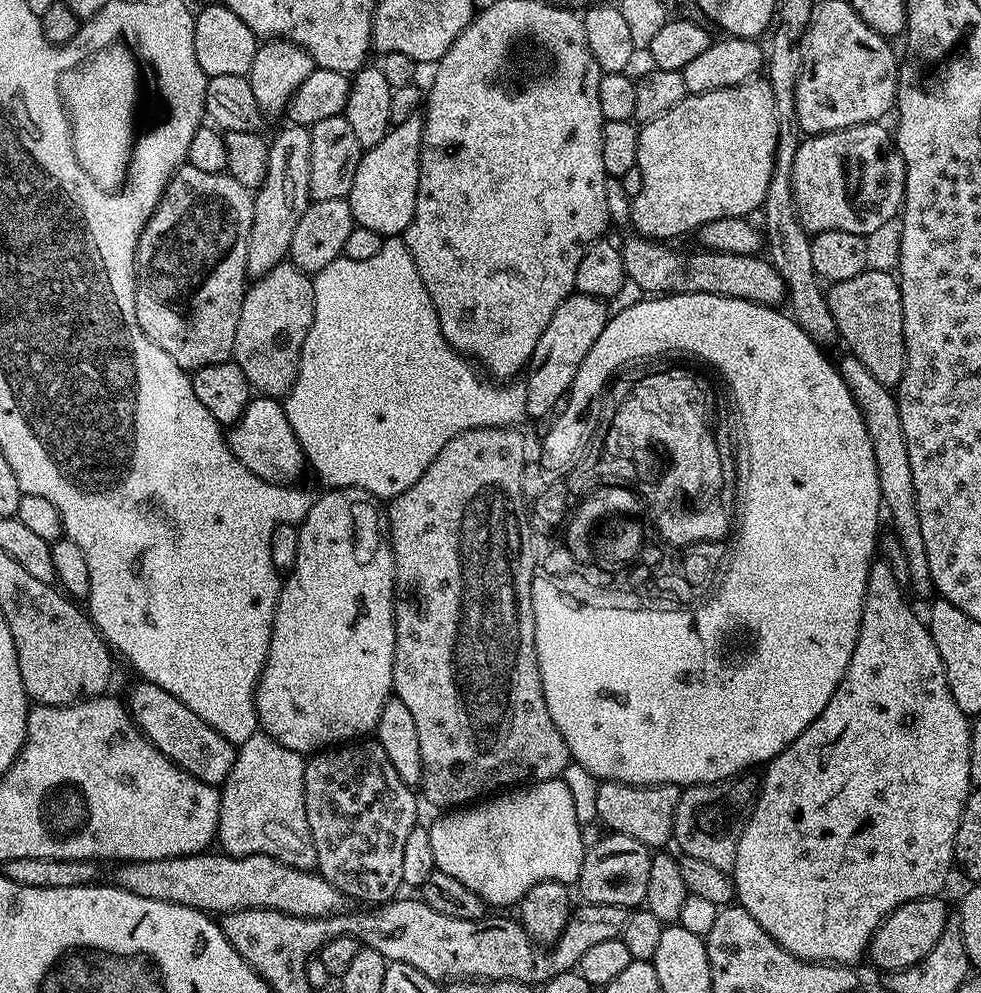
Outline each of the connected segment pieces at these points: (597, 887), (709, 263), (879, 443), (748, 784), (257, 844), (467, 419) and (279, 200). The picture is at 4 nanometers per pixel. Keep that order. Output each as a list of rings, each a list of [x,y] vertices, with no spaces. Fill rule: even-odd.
[[[604,834],[596,845],[584,853],[578,889],[589,904],[622,906],[629,910],[644,904],[646,882],[650,882],[653,853],[642,842],[615,834]]]
[[[632,234],[620,246],[625,277],[636,281],[646,294],[701,292],[769,306],[779,305],[779,300],[785,299],[784,279],[780,277],[772,261],[763,255],[743,256],[711,250],[684,254],[670,248],[672,247],[661,241]]]
[[[844,354],[838,360],[842,378],[852,391],[854,402],[864,416],[866,434],[874,446],[874,462],[878,466],[878,486],[883,507],[892,515],[892,528],[902,550],[906,554],[906,566],[910,566],[911,591],[931,597],[934,589],[930,578],[930,562],[926,562],[926,542],[922,542],[922,522],[918,518],[918,506],[914,494],[914,474],[910,471],[910,454],[906,454],[906,434],[902,434],[902,418],[898,414],[895,391],[889,385],[878,382],[874,374],[858,358]]]
[[[752,774],[731,776],[729,780],[719,780],[713,784],[693,784],[680,793],[678,810],[674,814],[674,844],[685,856],[702,858],[710,866],[731,873],[734,858],[738,854],[738,842],[742,830],[748,825],[752,808],[760,791],[761,781]]]
[[[263,730],[256,731],[236,749],[234,766],[219,785],[218,844],[230,856],[273,856],[291,868],[316,867],[314,838],[306,822],[304,765],[301,753],[282,746]]]
[[[385,239],[382,250],[378,250],[374,258],[366,258],[366,262],[354,262],[343,258],[330,262],[330,266],[315,273],[312,285],[314,286],[314,322],[310,326],[310,334],[306,334],[306,342],[302,342],[300,369],[292,387],[294,397],[296,396],[294,427],[306,457],[307,467],[311,471],[313,468],[320,475],[325,489],[365,488],[381,501],[391,502],[398,494],[410,490],[410,486],[414,486],[414,482],[418,482],[418,478],[426,474],[430,462],[438,458],[442,446],[446,446],[450,438],[475,428],[510,428],[519,425],[519,420],[528,416],[526,383],[500,383],[495,379],[485,378],[474,367],[473,361],[461,356],[448,345],[440,329],[434,302],[422,282],[422,274],[418,274],[418,266],[414,266],[414,258],[410,258],[410,250],[404,245],[403,239]]]
[[[284,126],[284,129],[277,134],[276,137],[271,137],[268,146],[268,161],[266,162],[266,178],[262,182],[260,188],[255,189],[252,205],[254,206],[254,218],[250,226],[250,238],[246,242],[246,273],[249,277],[265,276],[267,272],[272,270],[274,266],[285,263],[286,257],[290,253],[290,242],[294,238],[294,230],[298,227],[298,218],[302,218],[302,214],[306,214],[308,205],[312,200],[310,194],[310,131],[304,126]]]

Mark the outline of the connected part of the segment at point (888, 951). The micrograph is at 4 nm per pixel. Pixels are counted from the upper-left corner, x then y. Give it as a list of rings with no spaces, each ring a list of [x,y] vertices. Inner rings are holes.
[[[936,896],[906,902],[901,908],[894,909],[878,926],[872,941],[868,943],[867,959],[872,959],[884,974],[909,968],[911,964],[926,958],[926,954],[930,954],[946,926],[949,915],[950,909]]]

